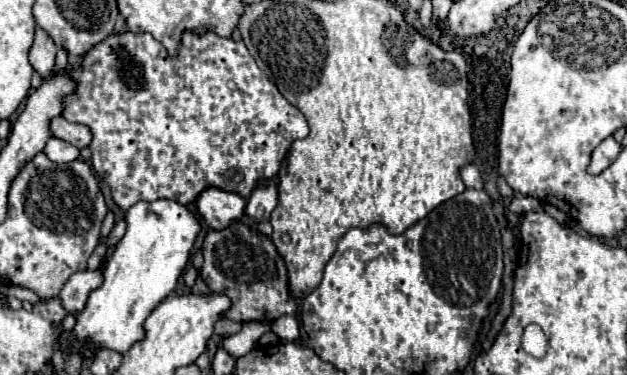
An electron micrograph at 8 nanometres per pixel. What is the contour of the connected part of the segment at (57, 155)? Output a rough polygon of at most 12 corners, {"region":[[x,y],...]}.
{"region":[[56,139],[46,143],[44,153],[56,163],[70,163],[80,155],[74,145]]}

